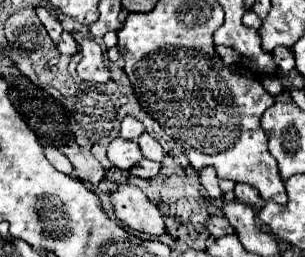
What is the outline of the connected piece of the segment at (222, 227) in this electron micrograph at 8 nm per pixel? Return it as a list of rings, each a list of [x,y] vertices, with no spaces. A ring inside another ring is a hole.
[[[210,216],[208,230],[210,230],[210,234],[214,238],[220,238],[220,236],[226,236],[226,234],[232,234],[234,232],[234,228],[230,226],[230,222],[224,216]]]

